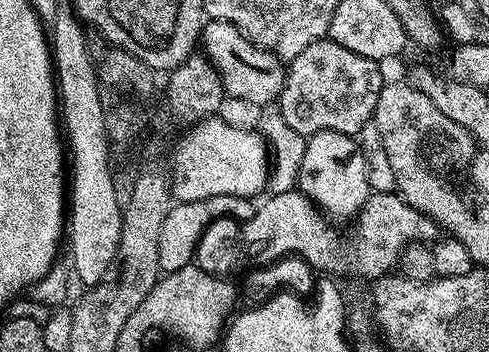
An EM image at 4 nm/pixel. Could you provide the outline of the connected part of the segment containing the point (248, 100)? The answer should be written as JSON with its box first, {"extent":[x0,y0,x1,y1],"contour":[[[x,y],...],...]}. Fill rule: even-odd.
{"extent":[200,19,287,104],"contour":[[[207,19],[202,25],[200,48],[218,71],[222,90],[227,97],[235,96],[246,104],[273,104],[286,85],[287,65],[259,44],[253,44],[232,22]]]}

